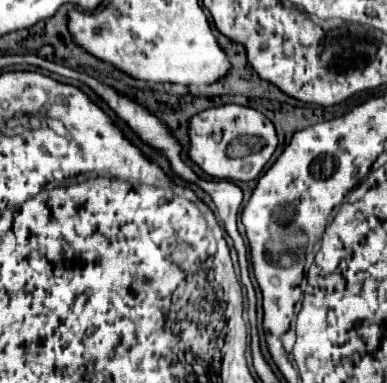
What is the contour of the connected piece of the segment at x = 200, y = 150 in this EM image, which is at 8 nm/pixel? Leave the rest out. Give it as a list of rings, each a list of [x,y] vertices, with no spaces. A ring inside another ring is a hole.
[[[225,104],[204,110],[190,120],[190,158],[212,178],[250,182],[256,180],[278,148],[272,122],[258,110]]]

